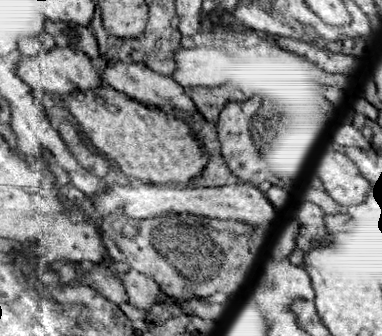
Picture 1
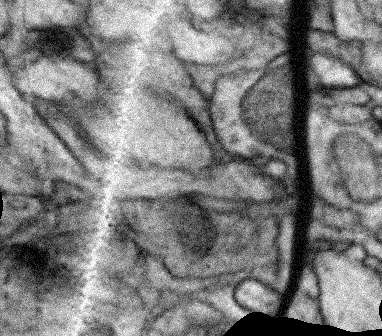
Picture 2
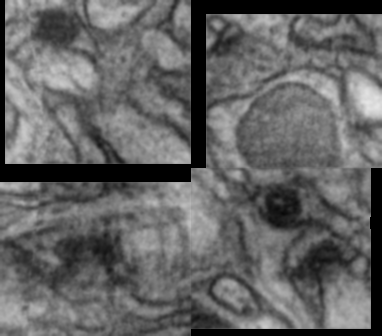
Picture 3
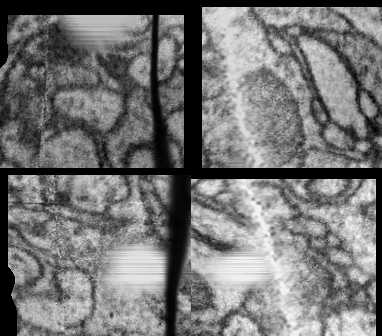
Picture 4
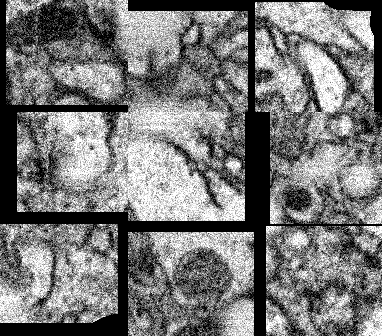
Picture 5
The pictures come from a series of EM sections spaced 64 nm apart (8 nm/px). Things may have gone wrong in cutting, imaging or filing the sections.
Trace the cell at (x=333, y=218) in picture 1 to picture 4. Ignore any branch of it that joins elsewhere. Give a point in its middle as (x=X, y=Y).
(x=302, y=225)

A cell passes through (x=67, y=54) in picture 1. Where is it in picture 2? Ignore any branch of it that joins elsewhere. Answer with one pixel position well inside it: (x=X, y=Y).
(x=62, y=81)

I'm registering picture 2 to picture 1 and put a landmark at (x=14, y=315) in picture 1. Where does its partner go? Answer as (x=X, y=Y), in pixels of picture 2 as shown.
(x=12, y=317)

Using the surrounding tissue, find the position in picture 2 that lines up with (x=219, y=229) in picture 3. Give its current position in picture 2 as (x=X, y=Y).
(x=253, y=234)

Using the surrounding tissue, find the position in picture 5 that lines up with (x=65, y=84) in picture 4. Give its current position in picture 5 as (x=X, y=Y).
(x=58, y=56)

